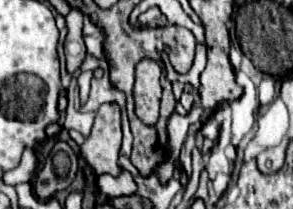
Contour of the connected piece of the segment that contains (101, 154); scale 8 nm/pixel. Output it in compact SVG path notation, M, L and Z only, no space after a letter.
M102 104L96 112L90 136L80 146L82 156L92 168L96 168L96 172L108 172L112 176L118 176L120 142L122 142L120 110L116 104Z

